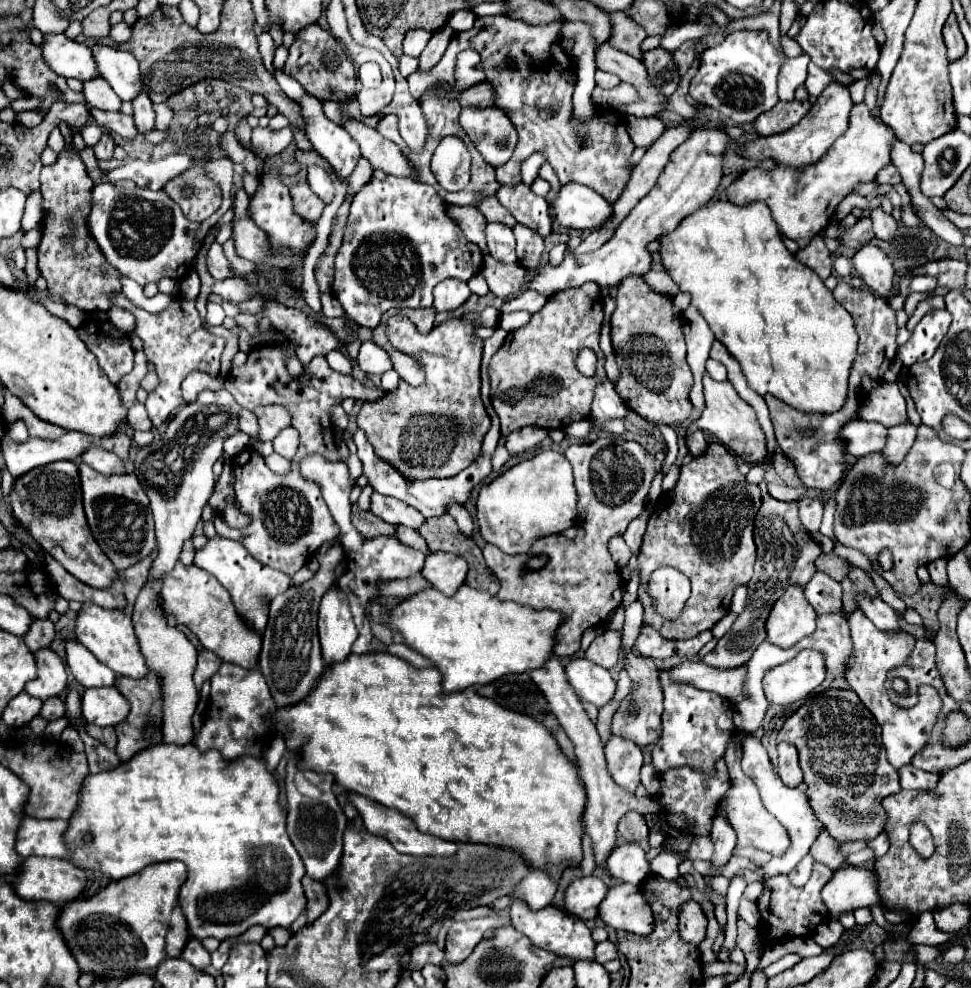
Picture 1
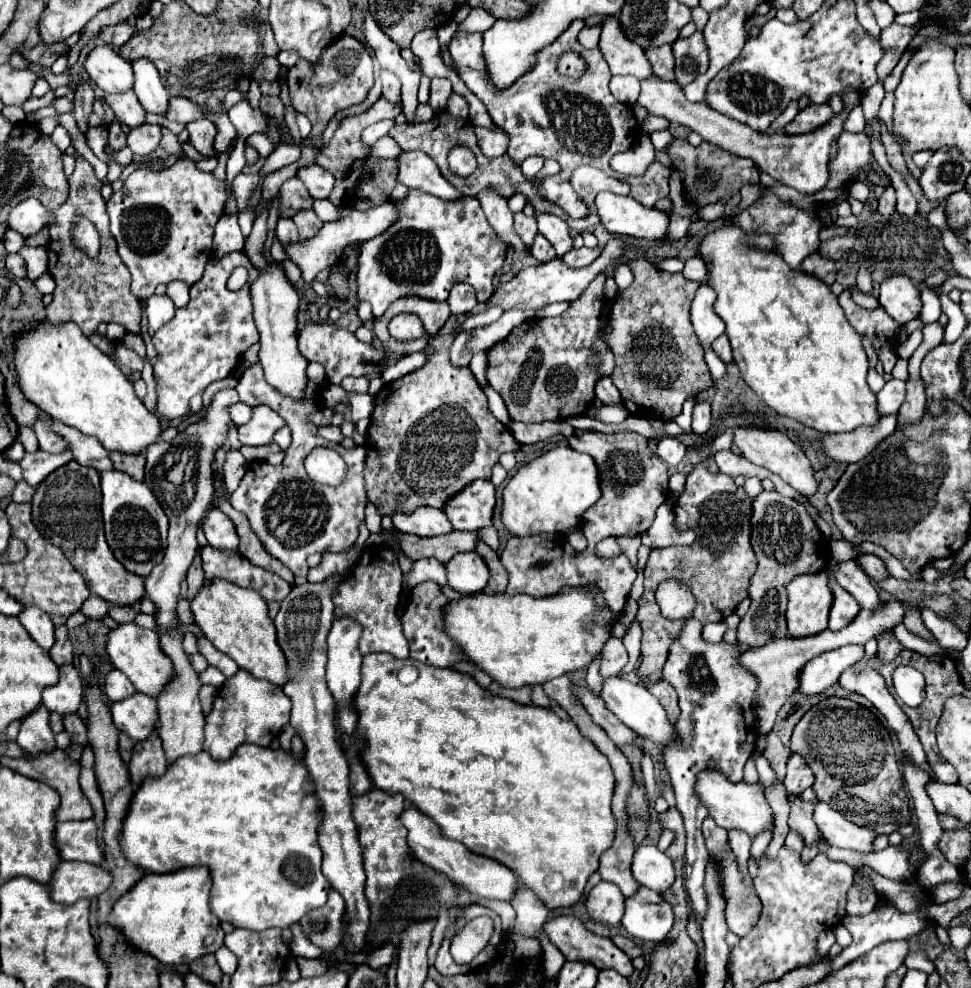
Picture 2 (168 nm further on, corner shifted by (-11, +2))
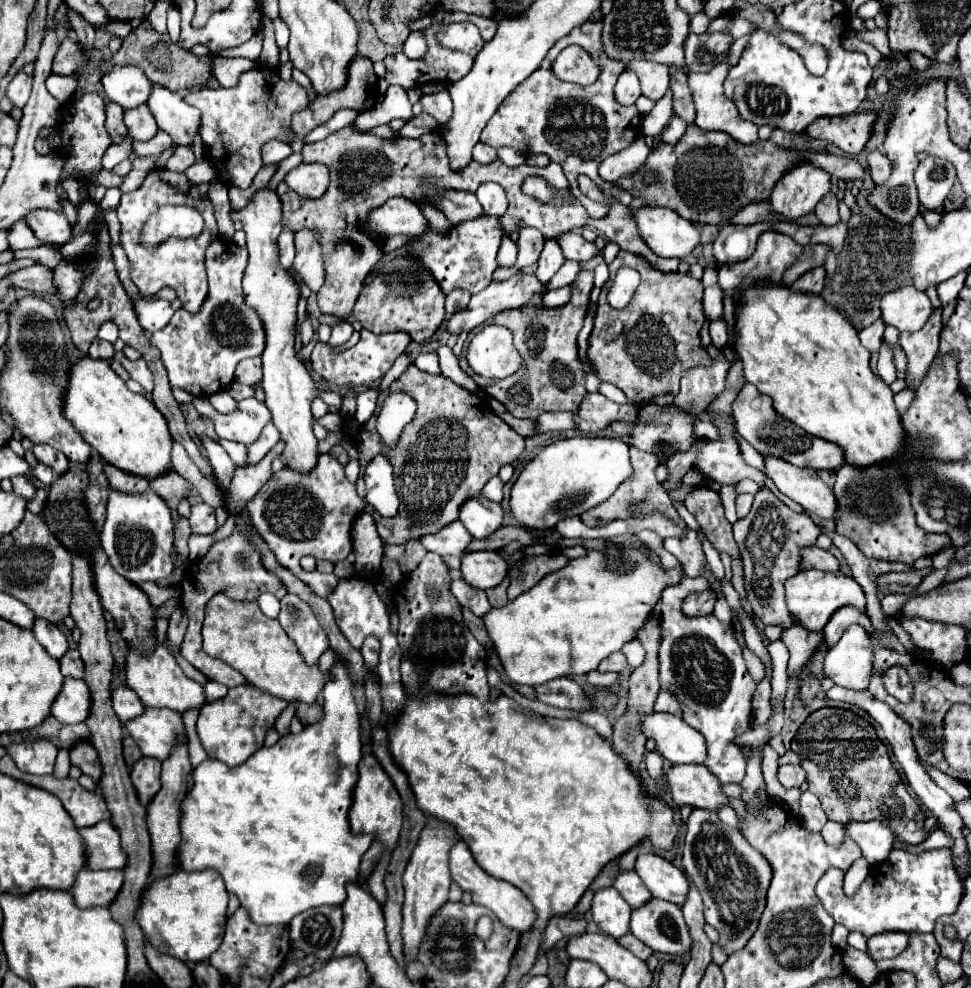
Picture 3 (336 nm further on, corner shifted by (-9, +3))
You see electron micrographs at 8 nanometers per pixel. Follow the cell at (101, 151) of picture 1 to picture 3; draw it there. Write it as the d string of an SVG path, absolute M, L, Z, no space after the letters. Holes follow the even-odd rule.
M109 103L105 107L105 115L107 115L105 127L107 127L113 143L121 143L127 137L127 127L123 123L123 107L115 105L115 103Z

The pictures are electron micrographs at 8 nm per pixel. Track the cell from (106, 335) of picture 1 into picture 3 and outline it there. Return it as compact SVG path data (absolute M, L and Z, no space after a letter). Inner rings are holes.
M117 351L113 355L113 361L119 361L123 365L123 369L129 373L129 377L133 381L137 381L139 385L143 385L145 391L149 391L149 393L153 391L153 375L151 375L151 371L149 371L149 367L147 367L147 363L143 359L129 361L121 351Z

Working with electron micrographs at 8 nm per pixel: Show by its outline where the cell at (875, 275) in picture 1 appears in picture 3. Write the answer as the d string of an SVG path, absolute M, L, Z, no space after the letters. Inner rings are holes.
M907 285L887 293L887 297L883 297L881 301L881 311L887 325L913 333L927 323L927 317L931 315L931 301L923 291Z

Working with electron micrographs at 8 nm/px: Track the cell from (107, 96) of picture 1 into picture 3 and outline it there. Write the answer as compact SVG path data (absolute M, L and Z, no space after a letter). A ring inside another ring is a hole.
M141 105L139 109L125 111L125 125L127 125L129 137L133 141L149 141L159 131L159 127L157 127L147 105Z

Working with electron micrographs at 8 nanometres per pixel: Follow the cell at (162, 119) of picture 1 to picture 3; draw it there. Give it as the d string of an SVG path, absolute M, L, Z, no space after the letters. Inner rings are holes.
M265 65L241 73L239 83L229 89L191 89L185 95L185 101L195 105L203 115L201 139L205 147L213 151L207 153L207 159L219 171L219 181L225 185L235 185L239 189L247 189L253 183L257 171L263 167L261 149L267 141L293 141L291 117L297 111L305 109L309 103L307 91L295 79L283 81L279 77L279 69Z

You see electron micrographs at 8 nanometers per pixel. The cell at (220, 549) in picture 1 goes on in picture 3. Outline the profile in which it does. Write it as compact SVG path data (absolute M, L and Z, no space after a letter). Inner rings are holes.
M197 503L191 507L189 515L191 531L201 533L201 535L211 535L217 531L217 521L215 521L215 509L209 507L207 503Z

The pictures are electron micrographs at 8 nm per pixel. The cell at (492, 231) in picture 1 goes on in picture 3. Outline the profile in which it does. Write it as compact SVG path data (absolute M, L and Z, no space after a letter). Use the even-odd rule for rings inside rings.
M483 183L483 185L479 185L475 195L477 195L481 207L485 209L485 215L501 217L507 211L507 197L505 197L505 191L501 189L501 185Z

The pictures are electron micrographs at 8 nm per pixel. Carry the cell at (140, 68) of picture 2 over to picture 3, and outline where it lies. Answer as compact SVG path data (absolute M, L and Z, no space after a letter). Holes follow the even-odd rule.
M155 85L155 91L151 93L151 101L147 105L155 115L159 129L169 133L175 145L189 147L193 139L199 135L201 129L199 109L185 103L181 93L173 93L169 89Z

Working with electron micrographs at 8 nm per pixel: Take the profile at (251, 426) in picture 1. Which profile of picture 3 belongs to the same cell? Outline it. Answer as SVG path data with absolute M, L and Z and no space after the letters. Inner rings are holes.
M227 391L211 395L209 401L211 401L211 405L213 405L213 409L215 409L217 413L231 413L231 411L237 407L237 401L235 401Z

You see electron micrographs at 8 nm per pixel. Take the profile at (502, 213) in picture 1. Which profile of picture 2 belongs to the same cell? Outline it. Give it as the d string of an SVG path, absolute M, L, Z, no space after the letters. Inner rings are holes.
M517 212L515 214L515 230L517 230L517 234L521 234L521 240L527 246L531 246L533 238L537 234L537 222L533 216L525 216L523 212Z

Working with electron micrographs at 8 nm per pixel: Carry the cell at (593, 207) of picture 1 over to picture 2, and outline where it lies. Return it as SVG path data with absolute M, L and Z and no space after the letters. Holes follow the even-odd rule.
M599 192L595 208L601 224L613 234L625 234L651 242L661 242L667 234L667 214L655 208L645 208L631 196Z

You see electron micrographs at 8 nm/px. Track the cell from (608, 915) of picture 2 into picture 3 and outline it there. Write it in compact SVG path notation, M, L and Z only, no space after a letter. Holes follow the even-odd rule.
M615 887L601 889L599 893L595 893L591 913L597 927L603 933L611 935L613 939L619 939L629 933L629 919L631 919L629 905L623 901L623 897L617 893Z

